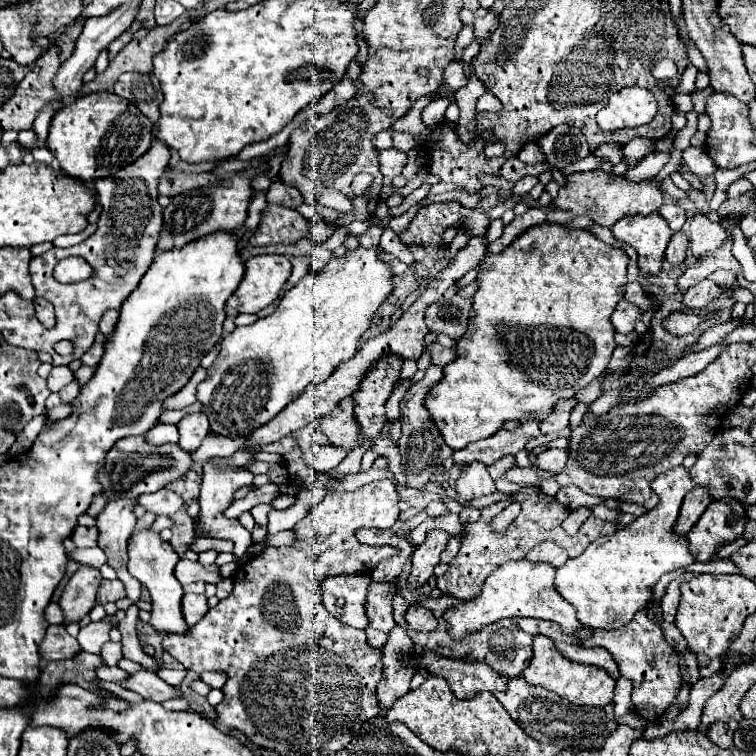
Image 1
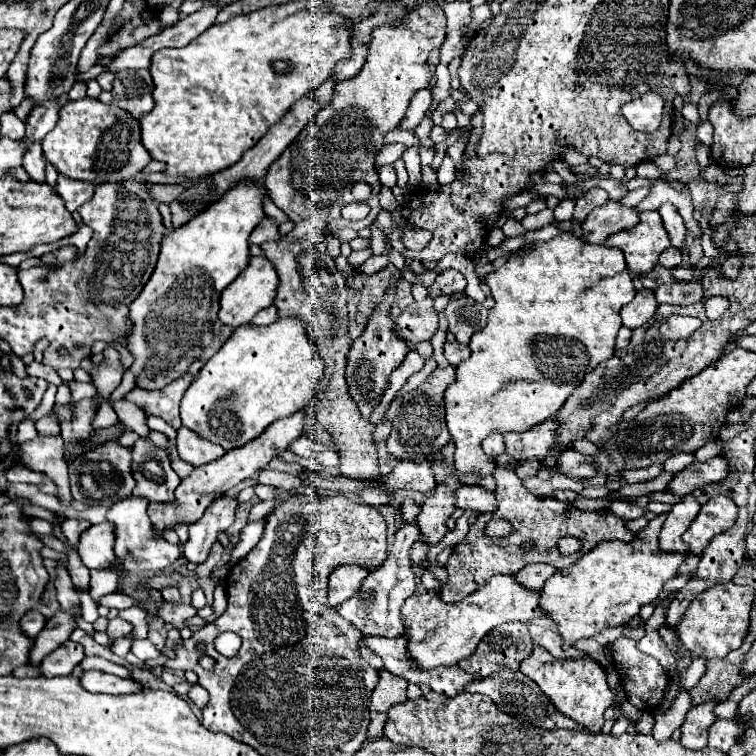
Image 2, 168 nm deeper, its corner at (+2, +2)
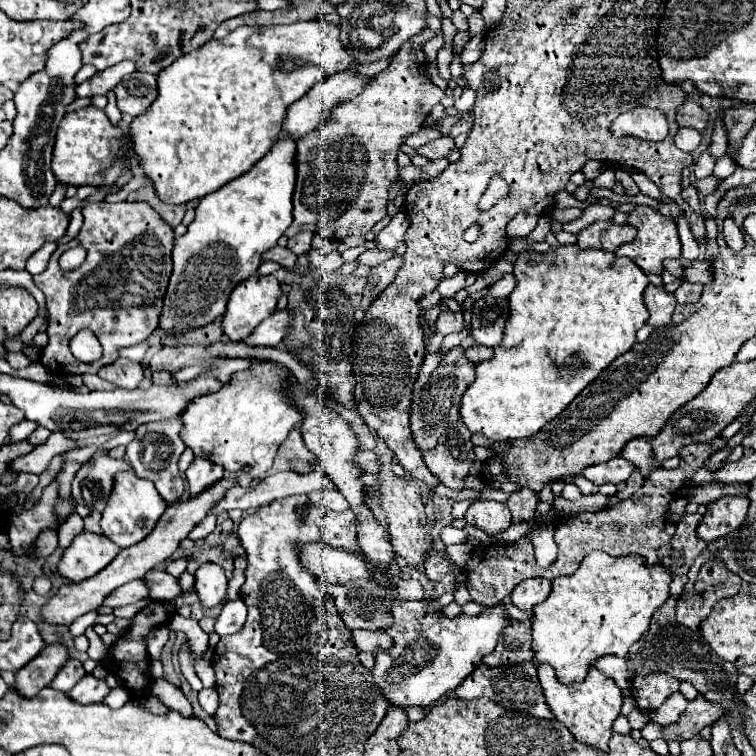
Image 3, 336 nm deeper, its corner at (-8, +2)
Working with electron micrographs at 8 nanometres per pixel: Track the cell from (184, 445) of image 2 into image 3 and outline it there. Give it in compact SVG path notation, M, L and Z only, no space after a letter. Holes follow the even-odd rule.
M195 457L189 469L185 471L185 479L189 481L191 495L201 493L203 489L207 489L209 485L213 485L223 477L225 477L225 471L221 469L221 465L211 465L207 457Z

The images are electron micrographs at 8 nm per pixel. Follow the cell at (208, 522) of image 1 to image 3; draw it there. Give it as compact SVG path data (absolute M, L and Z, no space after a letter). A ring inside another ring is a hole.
M201 563L195 571L195 589L203 605L213 607L227 595L227 577L221 565Z

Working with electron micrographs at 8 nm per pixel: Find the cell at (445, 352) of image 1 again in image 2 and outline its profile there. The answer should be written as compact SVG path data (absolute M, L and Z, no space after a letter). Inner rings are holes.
M457 341L445 343L445 359L447 359L453 367L457 367L457 365L459 365L461 361L465 361L469 355L471 355L471 349L469 349L467 345L461 345L461 343L457 343Z

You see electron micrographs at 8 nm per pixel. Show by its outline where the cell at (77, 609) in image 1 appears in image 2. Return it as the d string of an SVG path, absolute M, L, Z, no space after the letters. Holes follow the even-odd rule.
M55 613L55 617L45 625L45 629L37 635L31 651L29 651L29 663L39 667L45 655L61 647L65 641L69 641L69 635L75 629L75 621L71 619L69 613Z

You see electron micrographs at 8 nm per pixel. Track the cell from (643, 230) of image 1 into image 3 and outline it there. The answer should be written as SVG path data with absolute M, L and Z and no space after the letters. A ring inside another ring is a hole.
M639 205L635 211L629 213L627 223L633 225L633 227L637 227L639 233L637 233L635 241L631 241L627 245L621 245L615 251L615 255L627 255L627 257L631 257L645 273L663 273L663 259L667 259L667 257L679 259L679 255L681 255L681 241L679 241L677 227L675 227L675 221L673 219L663 217L653 207Z

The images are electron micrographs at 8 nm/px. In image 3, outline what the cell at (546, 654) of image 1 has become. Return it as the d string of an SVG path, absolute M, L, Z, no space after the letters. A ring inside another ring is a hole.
M537 665L537 673L539 673L539 683L545 691L547 705L555 713L555 719L561 721L575 735L577 741L607 751L607 745L611 739L611 725L621 713L621 703L623 703L621 691L615 685L615 681L603 675L597 667L591 667L583 681L571 683L571 685L563 685L555 677L555 671L551 669L551 665Z

